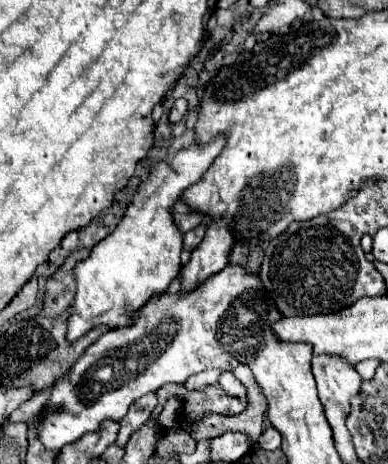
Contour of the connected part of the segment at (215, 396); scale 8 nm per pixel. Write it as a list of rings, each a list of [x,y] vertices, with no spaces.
[[[165,384],[165,388],[161,388],[157,394],[159,396],[161,394],[183,396],[183,414],[185,414],[185,418],[199,418],[205,412],[233,416],[233,414],[243,412],[245,406],[247,406],[245,398],[235,398],[235,396],[225,394],[219,384],[203,386],[201,390],[187,390],[181,384]]]

